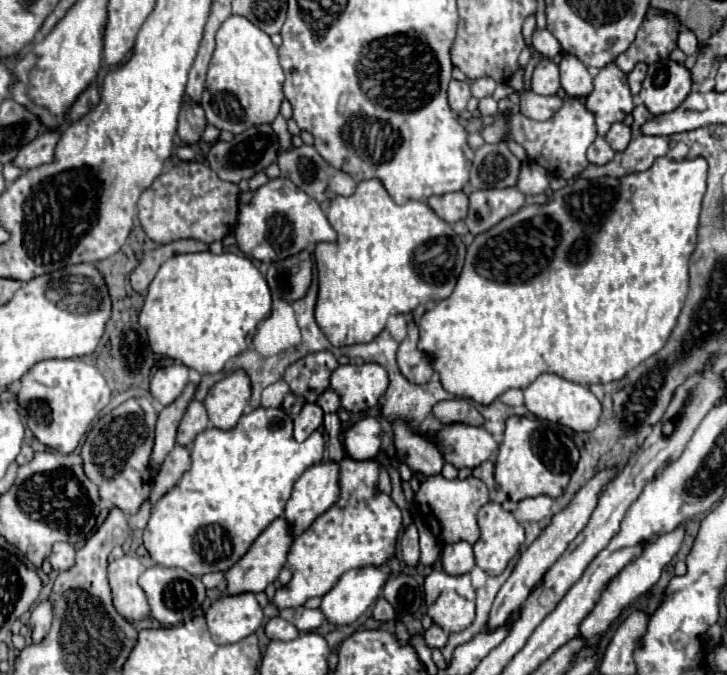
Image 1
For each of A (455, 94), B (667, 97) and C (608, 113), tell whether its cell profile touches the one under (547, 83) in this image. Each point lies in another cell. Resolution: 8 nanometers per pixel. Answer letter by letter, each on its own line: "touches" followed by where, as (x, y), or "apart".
A: apart
B: apart
C: apart

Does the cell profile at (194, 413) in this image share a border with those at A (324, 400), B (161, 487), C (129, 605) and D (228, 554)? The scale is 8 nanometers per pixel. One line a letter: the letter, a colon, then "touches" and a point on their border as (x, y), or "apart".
A: apart
B: touches (183, 443)
C: apart
D: touches (199, 433)

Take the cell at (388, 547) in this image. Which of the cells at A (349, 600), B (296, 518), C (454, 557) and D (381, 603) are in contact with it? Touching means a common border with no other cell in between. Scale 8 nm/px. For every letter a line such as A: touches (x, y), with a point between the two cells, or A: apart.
A: touches (350, 570)
B: touches (330, 506)
C: apart
D: apart

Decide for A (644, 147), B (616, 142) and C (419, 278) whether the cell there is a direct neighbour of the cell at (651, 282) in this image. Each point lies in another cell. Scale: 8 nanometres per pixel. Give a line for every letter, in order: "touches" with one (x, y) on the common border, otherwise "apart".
A: touches (623, 175)
B: apart
C: touches (458, 277)

